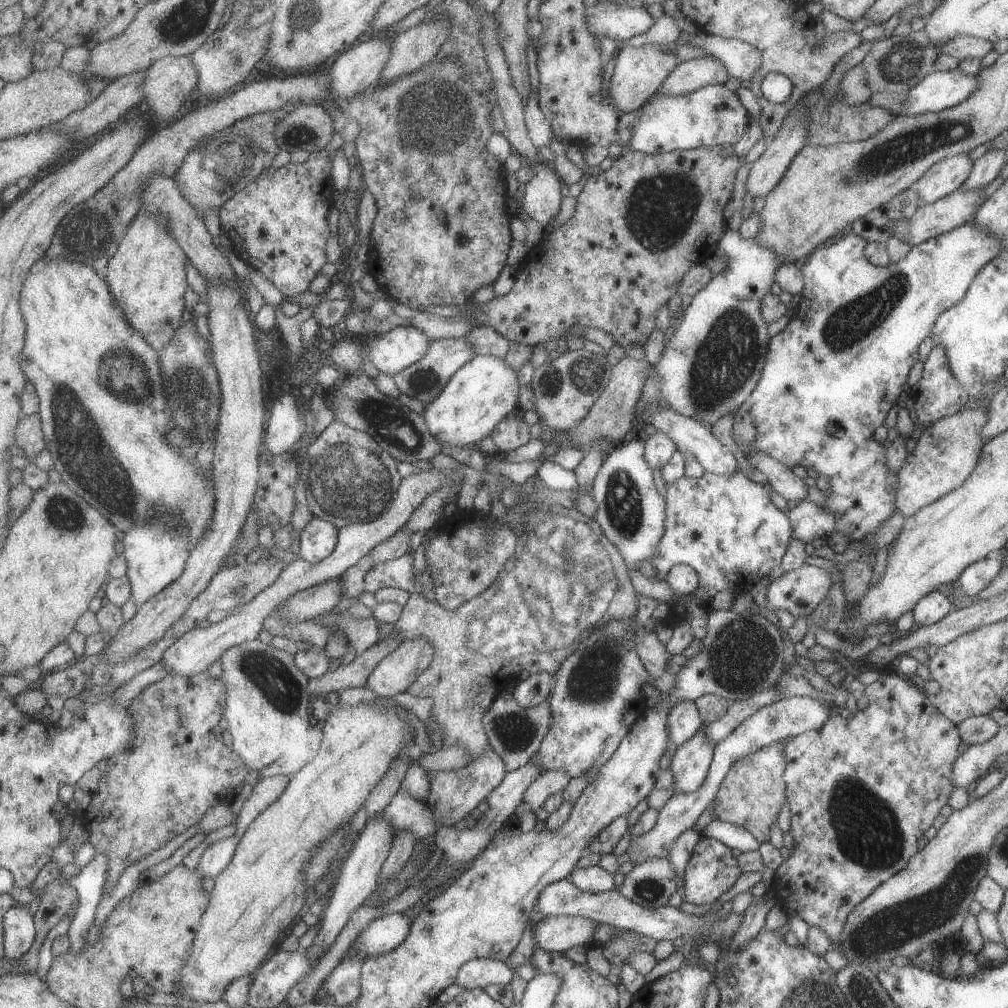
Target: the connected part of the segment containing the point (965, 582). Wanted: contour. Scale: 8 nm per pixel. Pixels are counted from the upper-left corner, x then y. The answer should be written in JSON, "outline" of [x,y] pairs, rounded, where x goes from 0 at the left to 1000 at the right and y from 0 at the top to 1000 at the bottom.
{"outline":[[[973,555],[960,560],[953,569],[948,573],[954,588],[968,590],[974,583],[977,583],[989,568],[993,565],[995,556]]]}

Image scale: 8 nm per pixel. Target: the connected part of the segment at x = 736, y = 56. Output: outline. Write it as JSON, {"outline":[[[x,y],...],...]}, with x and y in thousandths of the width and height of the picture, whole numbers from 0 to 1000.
{"outline":[[[691,31],[684,46],[698,50],[698,55],[706,56],[721,70],[722,75],[731,79],[743,79],[755,63],[754,52],[741,43],[729,39],[718,39]]]}

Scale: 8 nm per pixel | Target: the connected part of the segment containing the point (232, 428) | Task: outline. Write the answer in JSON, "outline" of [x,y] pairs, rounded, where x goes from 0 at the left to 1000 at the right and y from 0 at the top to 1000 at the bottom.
{"outline":[[[206,279],[206,287],[206,296],[202,300],[205,300],[208,305],[205,318],[207,319],[207,327],[209,327],[210,358],[215,364],[218,373],[218,386],[220,387],[218,418],[210,457],[214,480],[214,510],[210,520],[206,523],[204,531],[190,546],[181,572],[144,599],[137,600],[132,613],[128,614],[115,630],[110,631],[110,636],[104,647],[98,649],[99,655],[110,660],[134,654],[139,646],[163,634],[168,624],[182,613],[189,598],[200,587],[203,587],[203,584],[210,578],[212,571],[223,562],[223,556],[228,552],[231,540],[239,530],[239,522],[241,522],[241,516],[245,512],[245,506],[249,504],[249,498],[252,497],[251,488],[254,488],[253,482],[255,482],[255,475],[258,472],[258,468],[255,468],[255,458],[258,458],[258,456],[255,456],[255,454],[258,454],[257,446],[259,446],[259,438],[261,438],[262,434],[259,431],[261,431],[261,417],[263,417],[264,411],[261,411],[261,399],[259,399],[260,377],[259,369],[257,369],[257,357],[255,357],[253,343],[251,343],[251,327],[249,327],[247,314],[243,312],[243,306],[241,306],[241,300],[239,300],[241,294],[239,294],[237,288],[231,287],[230,283],[227,282],[215,283],[214,279]]]}

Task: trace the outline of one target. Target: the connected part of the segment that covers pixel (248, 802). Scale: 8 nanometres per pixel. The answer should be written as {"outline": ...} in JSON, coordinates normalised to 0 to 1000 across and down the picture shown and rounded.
{"outline":[[[286,769],[260,770],[260,773],[249,783],[246,792],[240,796],[235,812],[233,812],[234,822],[231,829],[235,835],[243,822],[251,815],[252,811],[275,794],[287,775]]]}

